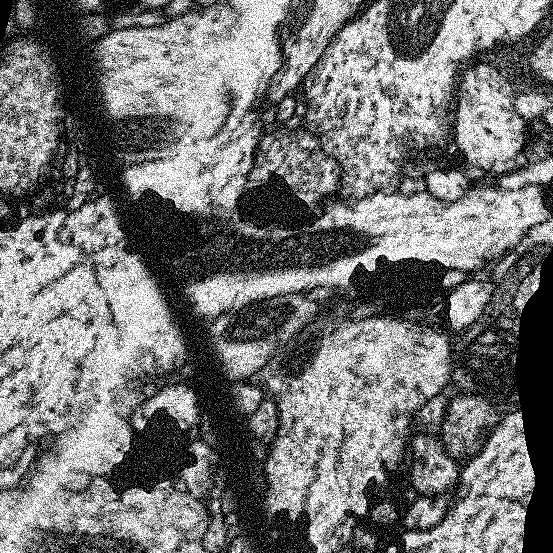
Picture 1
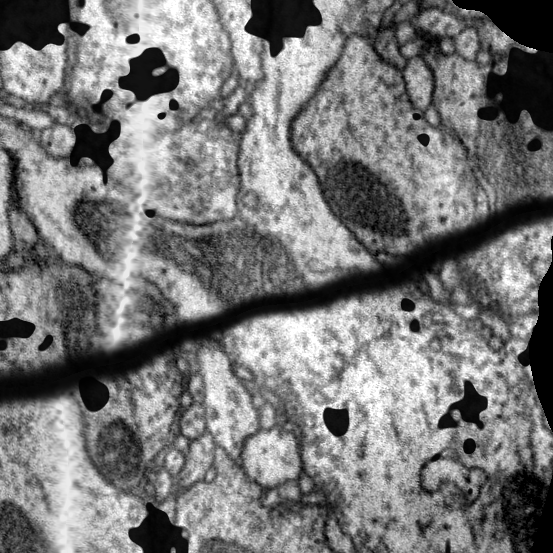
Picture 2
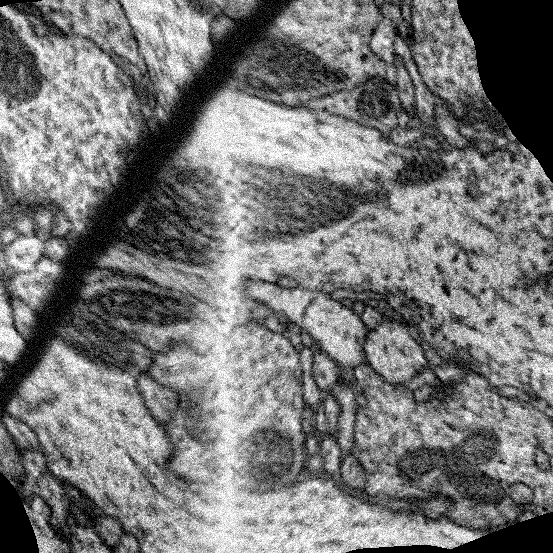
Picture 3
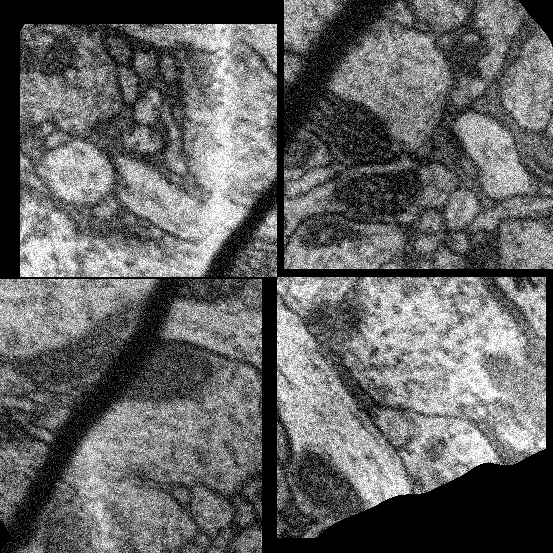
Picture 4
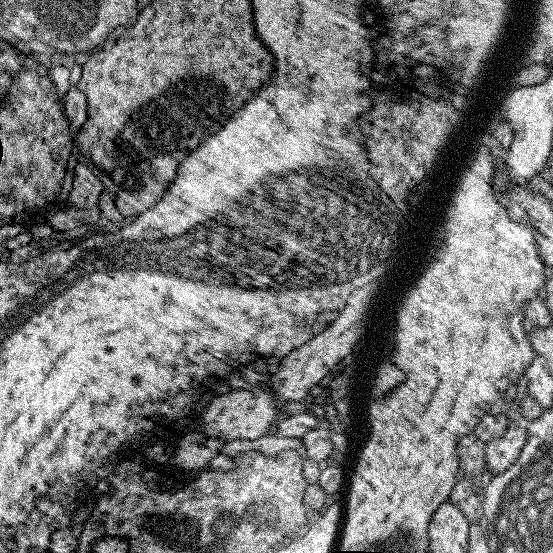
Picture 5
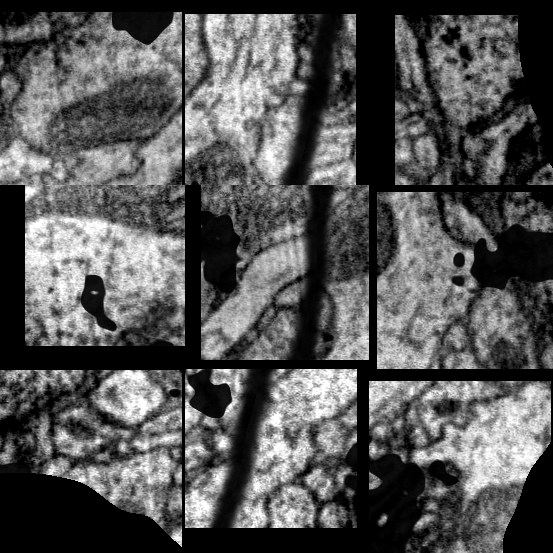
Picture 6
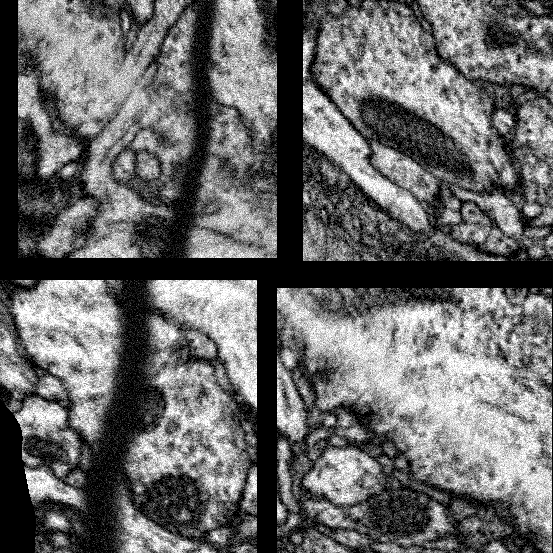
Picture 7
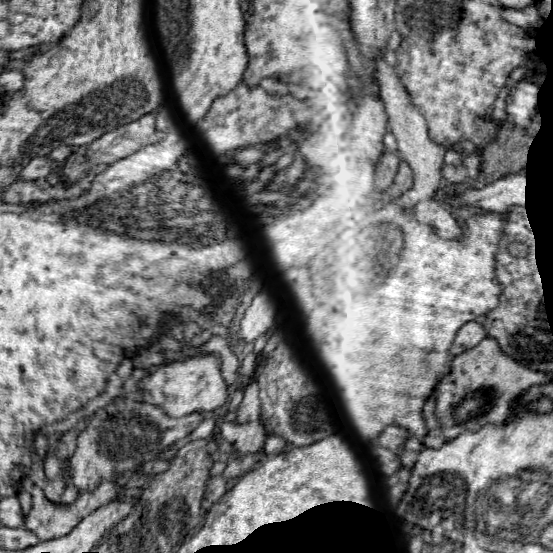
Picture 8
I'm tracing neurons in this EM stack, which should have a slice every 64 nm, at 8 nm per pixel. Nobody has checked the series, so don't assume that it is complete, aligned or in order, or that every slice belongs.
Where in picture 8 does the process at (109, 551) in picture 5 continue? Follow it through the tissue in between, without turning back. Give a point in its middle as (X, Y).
(49, 523)

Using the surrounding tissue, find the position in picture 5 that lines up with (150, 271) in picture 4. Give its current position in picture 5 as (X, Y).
(237, 332)

